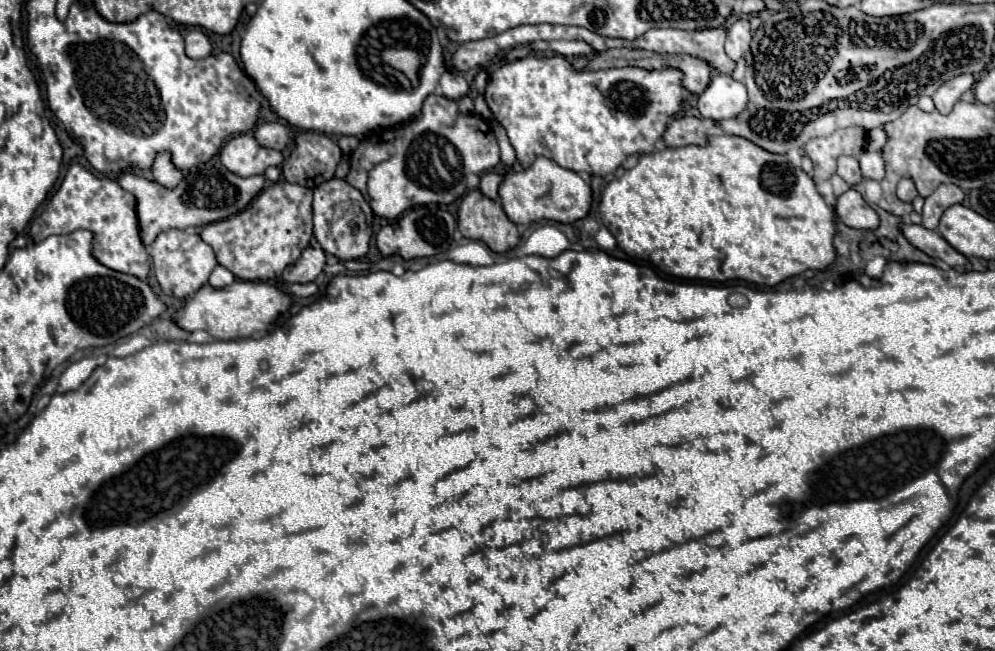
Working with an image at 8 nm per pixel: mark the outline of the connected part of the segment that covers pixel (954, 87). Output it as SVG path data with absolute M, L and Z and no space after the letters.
M959 75L943 83L943 87L939 87L939 91L935 91L933 95L933 103L937 111L947 115L953 109L953 105L961 99L961 95L973 87L973 83L975 83L973 75Z

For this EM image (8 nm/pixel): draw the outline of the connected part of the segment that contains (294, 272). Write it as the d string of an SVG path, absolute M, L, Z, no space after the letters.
M307 247L295 265L283 271L285 283L311 283L325 267L325 251L321 247Z

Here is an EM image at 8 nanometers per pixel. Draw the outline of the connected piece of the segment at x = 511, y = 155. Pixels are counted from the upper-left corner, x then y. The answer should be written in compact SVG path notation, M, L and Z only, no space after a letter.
M497 125L497 129L495 129L495 137L497 137L499 149L501 149L501 161L503 161L507 167L511 167L511 165L515 163L515 149L513 149L513 145L509 143L509 139L507 139L507 135L505 135L505 129L503 129L501 125Z

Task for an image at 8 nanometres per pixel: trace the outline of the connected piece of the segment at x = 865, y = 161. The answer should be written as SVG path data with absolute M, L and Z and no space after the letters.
M861 151L859 165L861 165L863 177L867 177L867 179L881 181L885 177L885 163L883 163L883 157L879 151Z

